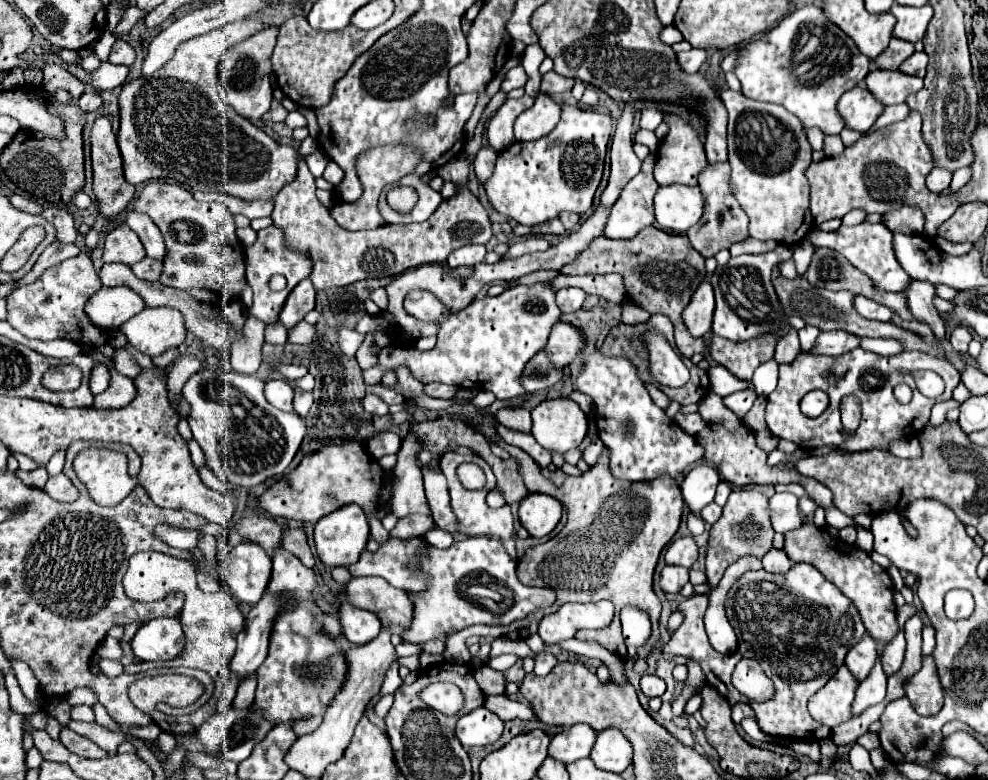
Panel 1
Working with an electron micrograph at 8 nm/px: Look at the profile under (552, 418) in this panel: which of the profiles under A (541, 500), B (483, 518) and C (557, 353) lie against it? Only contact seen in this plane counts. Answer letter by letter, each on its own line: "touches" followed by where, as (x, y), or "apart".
A: apart
B: apart
C: apart

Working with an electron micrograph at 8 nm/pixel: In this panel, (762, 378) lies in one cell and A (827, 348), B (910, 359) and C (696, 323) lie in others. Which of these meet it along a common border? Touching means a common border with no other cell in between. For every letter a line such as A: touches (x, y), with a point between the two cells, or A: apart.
A: apart
B: touches (777, 381)
C: apart

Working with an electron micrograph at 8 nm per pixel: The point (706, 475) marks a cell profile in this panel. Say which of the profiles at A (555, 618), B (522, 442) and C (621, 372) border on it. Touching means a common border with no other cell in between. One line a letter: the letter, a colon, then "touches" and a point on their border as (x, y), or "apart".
A: apart
B: apart
C: touches (689, 469)

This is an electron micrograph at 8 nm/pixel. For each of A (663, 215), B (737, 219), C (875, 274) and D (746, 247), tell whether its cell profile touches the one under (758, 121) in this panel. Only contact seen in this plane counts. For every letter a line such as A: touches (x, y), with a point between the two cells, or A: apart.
A: apart
B: touches (737, 200)
C: touches (808, 232)
D: touches (765, 239)

